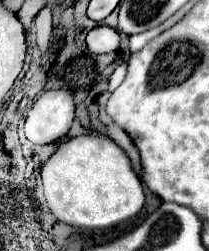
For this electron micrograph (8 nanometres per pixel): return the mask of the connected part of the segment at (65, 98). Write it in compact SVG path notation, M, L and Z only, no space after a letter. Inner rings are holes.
M49 90L41 94L33 104L33 108L29 110L25 120L25 136L29 142L33 140L35 144L47 144L45 140L51 138L51 128L55 126L55 142L57 142L69 132L73 116L75 116L73 94L69 90Z

